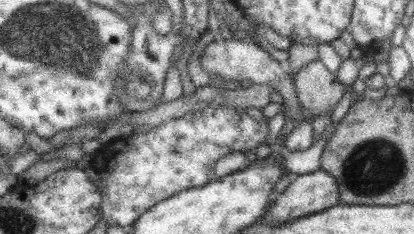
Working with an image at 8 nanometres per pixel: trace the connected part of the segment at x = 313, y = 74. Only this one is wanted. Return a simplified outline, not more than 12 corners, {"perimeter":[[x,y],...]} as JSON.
{"perimeter":[[318,60],[292,76],[297,102],[314,116],[346,91]]}

